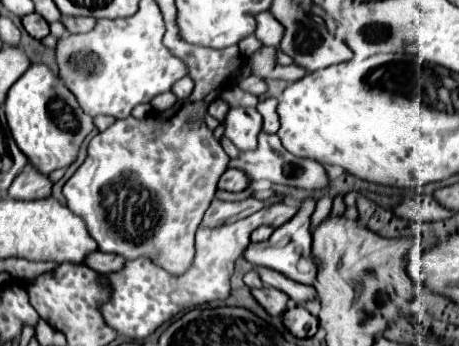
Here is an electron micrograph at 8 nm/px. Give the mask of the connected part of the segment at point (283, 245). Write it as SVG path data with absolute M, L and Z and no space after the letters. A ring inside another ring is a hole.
M305 199L301 203L301 209L297 213L297 217L293 217L289 223L285 223L283 227L275 229L271 239L263 241L263 243L251 243L245 251L243 257L253 263L253 265L263 265L269 269L275 269L279 273L283 273L285 277L303 283L303 285L311 285L315 275L317 275L317 259L311 255L311 229L309 229L309 217L315 209L315 201L313 199ZM301 259L307 259L307 271L299 269Z

